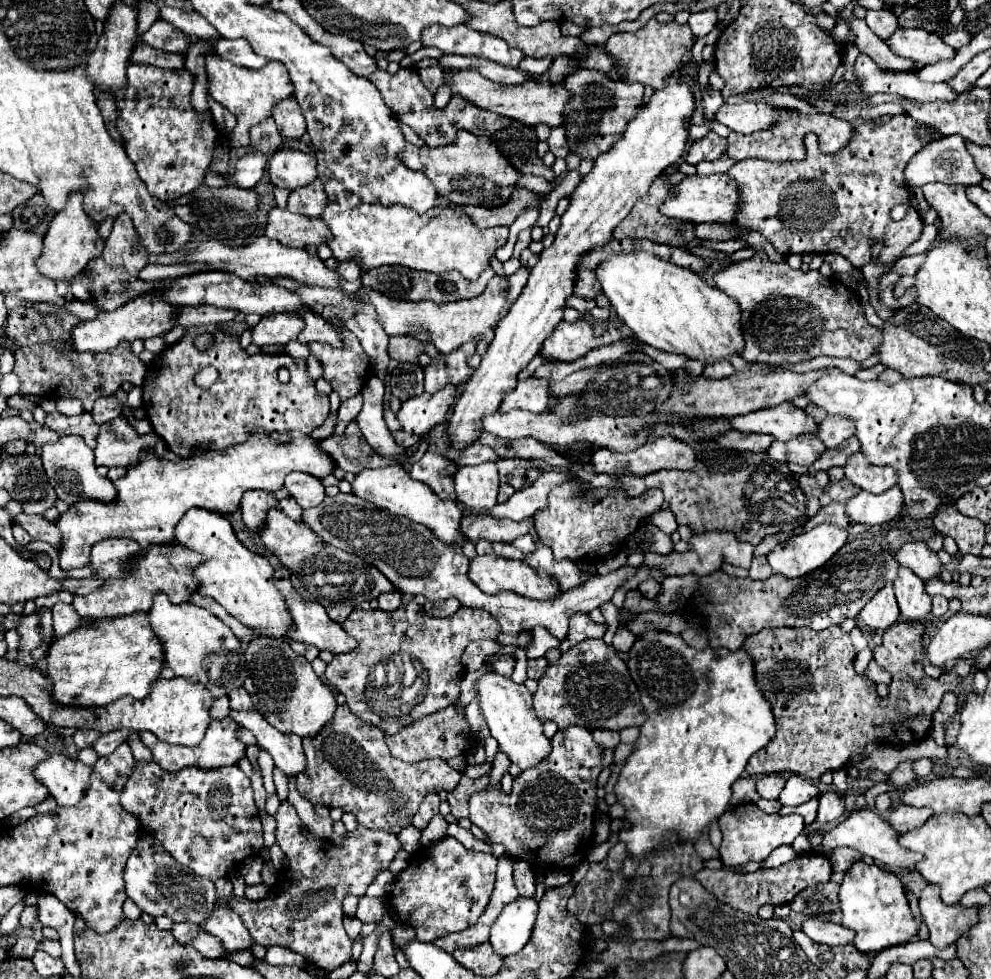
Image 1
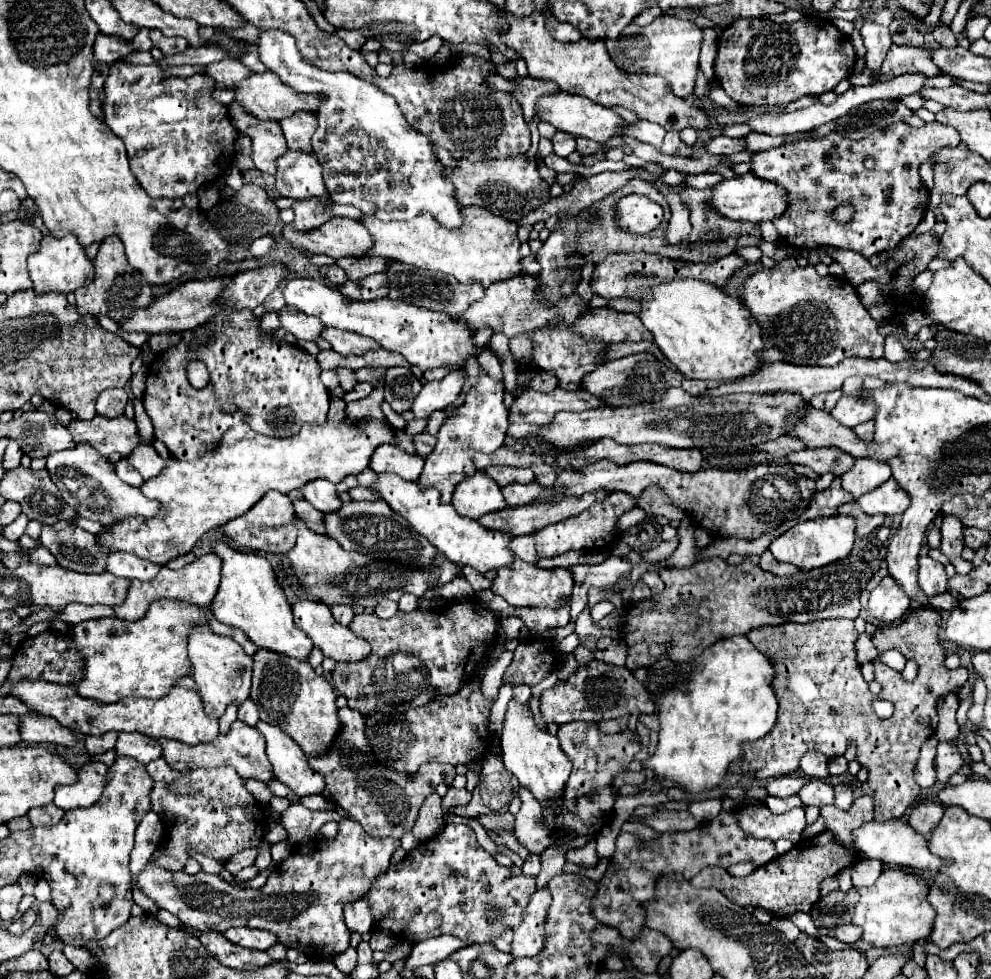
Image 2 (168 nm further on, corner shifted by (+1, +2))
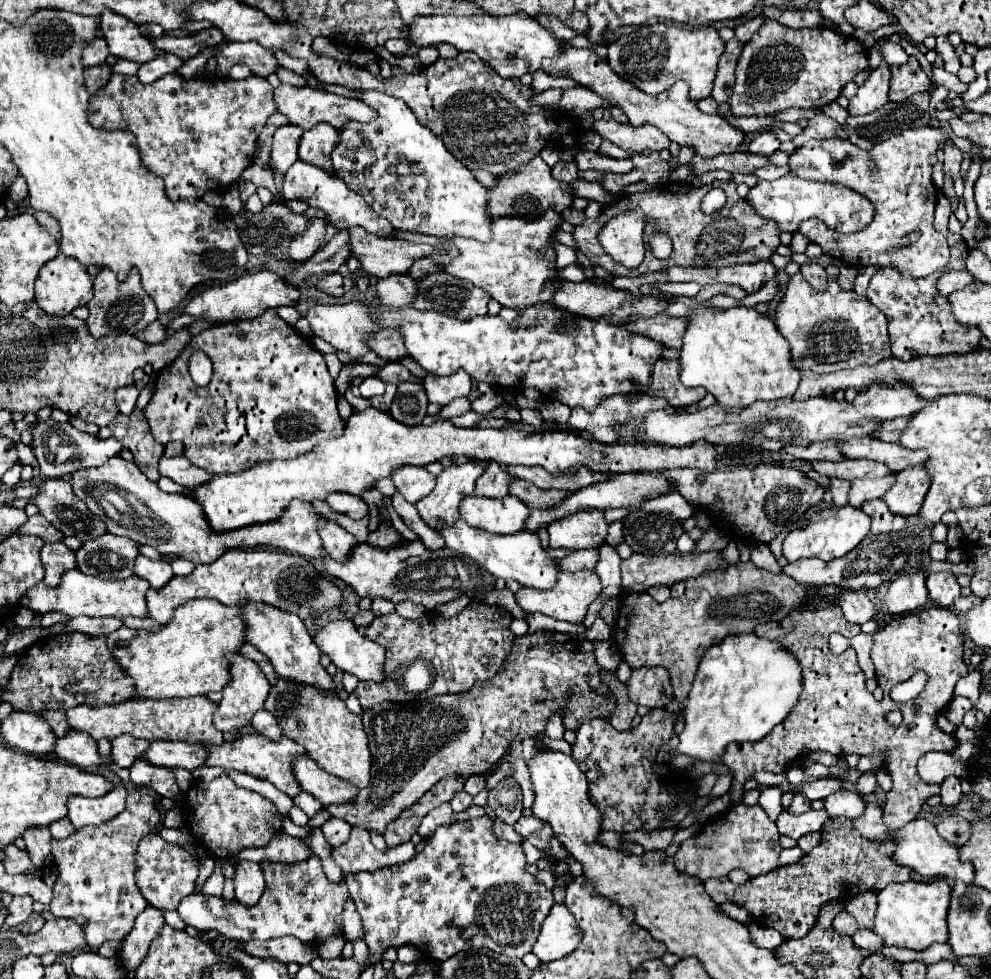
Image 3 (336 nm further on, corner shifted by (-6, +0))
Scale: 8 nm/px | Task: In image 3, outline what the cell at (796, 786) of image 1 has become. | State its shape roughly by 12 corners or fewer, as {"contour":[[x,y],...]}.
{"contour":[[837,791],[825,799],[831,817],[857,819],[865,805],[859,793]]}

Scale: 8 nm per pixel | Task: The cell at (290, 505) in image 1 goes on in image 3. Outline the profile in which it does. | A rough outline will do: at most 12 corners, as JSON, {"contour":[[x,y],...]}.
{"contour":[[323,519],[319,535],[339,563],[351,557],[357,539],[335,521]]}

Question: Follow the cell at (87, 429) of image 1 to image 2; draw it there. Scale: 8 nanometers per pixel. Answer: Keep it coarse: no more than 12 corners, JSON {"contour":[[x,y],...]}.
{"contour":[[126,417],[72,419],[66,429],[102,455],[124,457],[140,443]]}

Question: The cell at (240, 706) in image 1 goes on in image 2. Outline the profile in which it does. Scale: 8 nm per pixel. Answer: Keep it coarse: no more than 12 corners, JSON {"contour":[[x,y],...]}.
{"contour":[[250,699],[238,705],[238,719],[256,725],[258,709]]}

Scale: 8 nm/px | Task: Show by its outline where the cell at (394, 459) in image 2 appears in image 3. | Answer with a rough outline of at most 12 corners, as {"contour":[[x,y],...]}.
{"contour":[[401,467],[393,483],[409,503],[433,491],[425,467]]}

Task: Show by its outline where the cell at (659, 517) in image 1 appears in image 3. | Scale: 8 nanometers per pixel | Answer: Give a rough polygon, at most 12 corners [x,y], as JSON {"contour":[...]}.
{"contour":[[623,521],[609,525],[605,541],[619,545],[623,541]]}

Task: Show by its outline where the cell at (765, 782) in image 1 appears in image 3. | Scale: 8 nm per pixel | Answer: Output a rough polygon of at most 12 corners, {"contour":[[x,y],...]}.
{"contour":[[825,777],[803,783],[799,793],[813,799],[843,789],[843,781]]}

